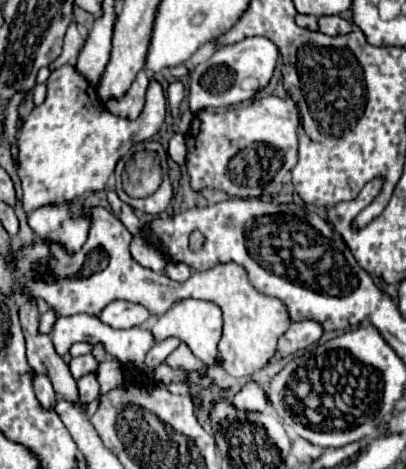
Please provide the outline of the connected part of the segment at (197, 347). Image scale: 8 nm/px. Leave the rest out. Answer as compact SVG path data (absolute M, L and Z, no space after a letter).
M181 300L175 302L151 328L155 340L167 340L171 336L179 338L183 344L187 344L197 358L207 362L209 366L217 362L217 344L221 340L223 322L221 322L221 310L211 302L199 302L199 300Z

